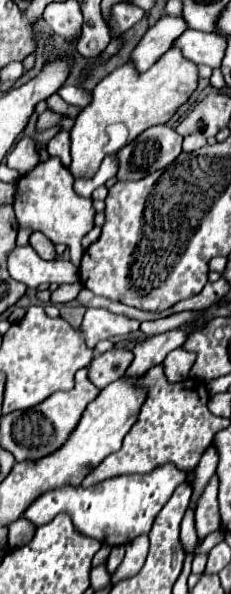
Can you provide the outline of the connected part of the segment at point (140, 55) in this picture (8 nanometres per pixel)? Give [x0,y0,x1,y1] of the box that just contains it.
[131,16,189,72]

